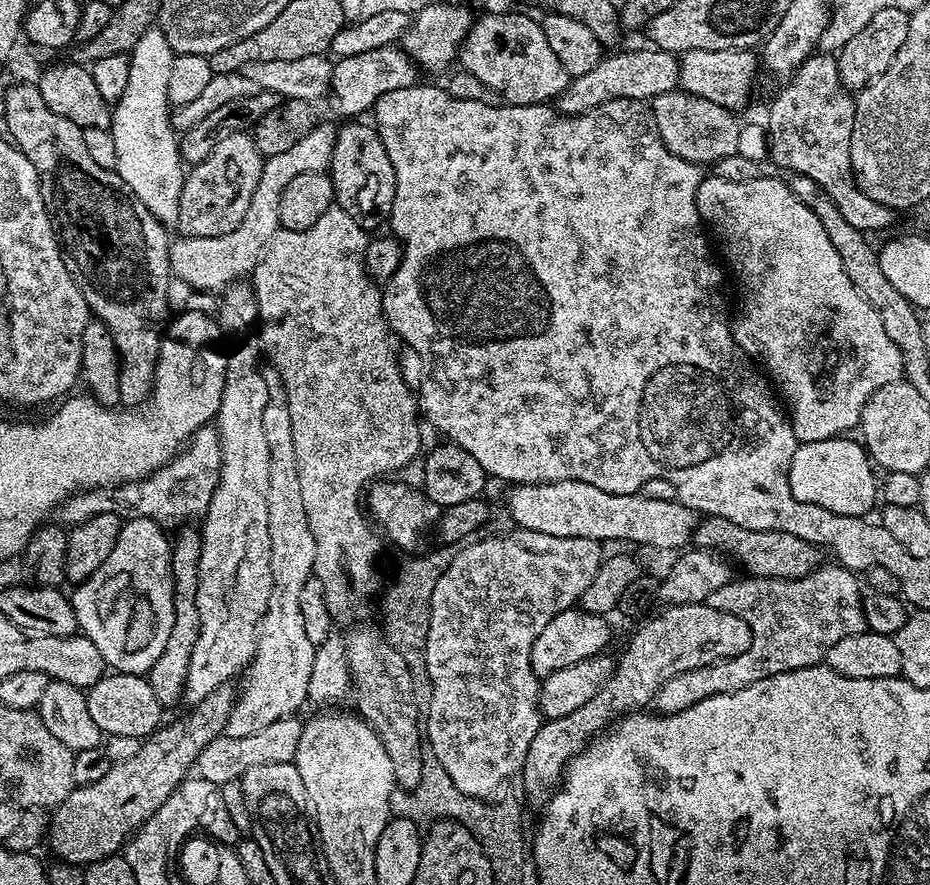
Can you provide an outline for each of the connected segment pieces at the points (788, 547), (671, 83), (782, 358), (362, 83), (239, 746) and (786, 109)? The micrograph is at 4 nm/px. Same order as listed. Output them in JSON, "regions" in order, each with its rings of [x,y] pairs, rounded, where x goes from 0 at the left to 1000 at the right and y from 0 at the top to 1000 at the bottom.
{"regions":[[[[757,583],[748,593],[746,607],[747,618],[761,619],[786,631],[806,651],[827,651],[842,655],[857,655],[871,649],[876,642],[883,641],[883,620],[876,619],[862,608],[854,608],[854,603],[844,601],[825,601],[824,599],[802,599],[781,585]]],[[[704,52],[696,53],[684,54],[681,59],[659,58],[645,67],[639,79],[614,87],[609,102],[604,102],[604,106],[598,110],[597,121],[608,131],[620,131],[657,113],[699,115],[708,106],[728,103],[731,94],[731,70],[728,60],[717,59]]],[[[768,197],[758,198],[754,202],[748,220],[748,232],[753,238],[754,250],[760,254],[763,262],[763,256],[766,256],[767,268],[770,266],[774,270],[774,276],[778,279],[778,289],[783,293],[782,302],[785,307],[785,302],[787,302],[787,307],[791,311],[792,319],[796,320],[796,354],[792,357],[790,354],[787,362],[787,380],[796,397],[825,421],[837,443],[837,437],[839,437],[838,446],[841,452],[841,446],[843,446],[845,469],[852,477],[857,498],[860,502],[870,502],[881,497],[894,497],[911,489],[908,488],[911,484],[919,485],[924,480],[925,469],[933,451],[948,436],[971,426],[970,402],[966,400],[966,393],[961,391],[961,386],[957,386],[957,381],[948,369],[948,359],[944,359],[944,350],[940,350],[940,346],[935,346],[935,341],[916,322],[914,314],[910,314],[910,305],[905,305],[905,292],[901,292],[901,282],[897,282],[897,273],[892,273],[892,264],[884,260],[884,251],[880,251],[875,237],[865,232],[839,203],[815,201],[806,206],[781,206],[781,201],[772,201]]],[[[426,50],[406,52],[402,56],[389,56],[389,61],[365,64],[357,75],[357,98],[355,114],[361,127],[367,127],[370,133],[387,133],[391,125],[399,123],[411,106],[419,106],[419,102],[437,102],[441,97],[453,94],[453,78],[434,60],[433,53]]],[[[309,809],[299,816],[290,816],[290,820],[277,825],[277,829],[268,829],[265,834],[247,834],[242,831],[230,834],[230,838],[226,838],[219,844],[217,852],[213,852],[209,864],[210,876],[235,888],[257,882],[265,870],[270,870],[273,866],[286,866],[290,861],[315,862],[320,847],[320,834],[325,834],[327,824],[327,818],[320,815],[318,809]]],[[[874,61],[853,81],[847,95],[830,113],[824,144],[826,174],[835,190],[867,197],[901,233],[905,246],[925,262],[939,264],[962,251],[965,241],[958,235],[940,228],[920,208],[920,198],[914,183],[914,151],[918,151],[920,115],[917,105],[909,99],[901,84],[899,63]]]]}

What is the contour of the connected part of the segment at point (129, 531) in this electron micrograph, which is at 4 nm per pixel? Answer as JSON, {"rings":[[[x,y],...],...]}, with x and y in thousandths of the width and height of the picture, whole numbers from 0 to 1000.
{"rings":[[[146,583],[134,591],[118,631],[75,669],[84,711],[110,739],[120,759],[155,764],[170,748],[187,708],[185,615],[167,588]]]}

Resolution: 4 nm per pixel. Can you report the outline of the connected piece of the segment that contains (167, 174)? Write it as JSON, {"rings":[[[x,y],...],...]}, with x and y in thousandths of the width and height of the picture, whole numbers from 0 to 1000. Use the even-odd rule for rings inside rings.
{"rings":[[[165,29],[148,43],[144,56],[140,61],[140,89],[135,93],[135,103],[131,111],[120,122],[119,150],[123,166],[127,173],[127,183],[123,193],[131,201],[133,211],[166,242],[169,251],[177,255],[188,255],[191,251],[191,228],[196,224],[196,210],[200,198],[200,186],[194,180],[194,159],[190,146],[183,137],[183,119],[181,103],[183,102],[183,79],[187,75],[189,60],[185,58],[183,47],[178,47],[178,38],[172,36],[171,31]]]}

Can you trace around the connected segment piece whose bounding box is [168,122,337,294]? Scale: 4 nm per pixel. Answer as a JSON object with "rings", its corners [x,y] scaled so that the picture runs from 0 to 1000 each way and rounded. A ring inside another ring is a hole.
{"rings":[[[348,138],[341,139],[340,145],[333,147],[333,151],[329,151],[329,156],[325,156],[312,169],[287,177],[282,201],[277,201],[277,215],[273,215],[273,224],[269,224],[269,237],[265,237],[265,246],[260,246],[260,255],[234,269],[209,269],[195,266],[194,271],[186,270],[181,282],[181,302],[184,311],[190,316],[202,320],[214,330],[229,332],[240,331],[242,325],[261,318],[275,304],[289,273],[302,259],[299,228],[303,224],[303,215],[308,215],[308,209],[319,197],[329,197],[329,192],[346,194],[356,186],[361,150],[360,144],[356,145]]]}

